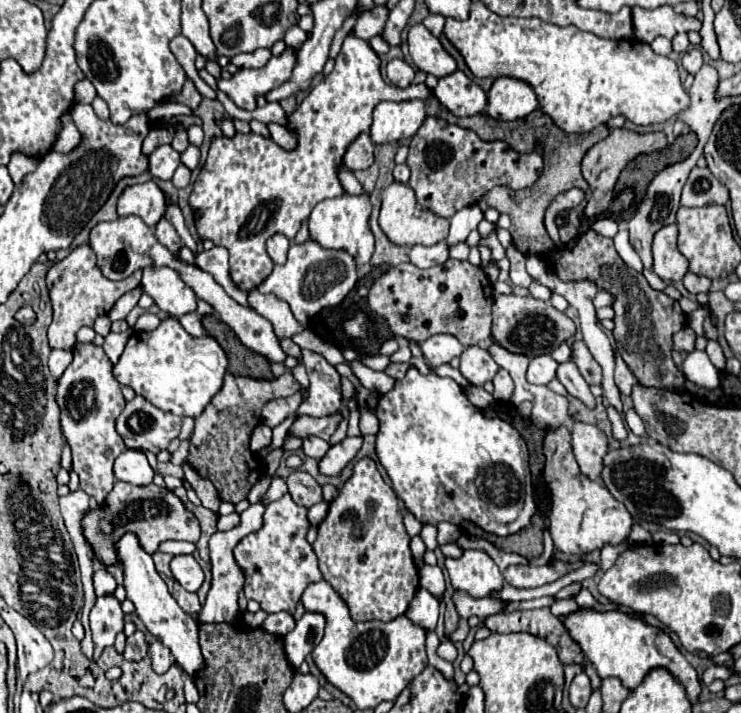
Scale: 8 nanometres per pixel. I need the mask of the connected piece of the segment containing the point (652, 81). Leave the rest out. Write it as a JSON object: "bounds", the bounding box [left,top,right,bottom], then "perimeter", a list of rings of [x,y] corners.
{"bounds":[445,1,689,133],"perimeter":[[[475,1],[471,5],[471,15],[467,21],[447,19],[445,35],[461,51],[475,77],[497,79],[505,75],[527,81],[535,89],[541,109],[555,121],[557,127],[567,133],[589,133],[617,115],[635,125],[663,123],[689,107],[689,95],[681,85],[677,63],[665,55],[653,53],[647,43],[641,43],[637,39],[609,41],[581,31],[575,25],[559,27],[535,17],[501,17],[497,13],[491,13],[481,1]]]}

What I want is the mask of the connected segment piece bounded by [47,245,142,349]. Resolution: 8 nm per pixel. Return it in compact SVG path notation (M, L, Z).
M81 245L81 247L73 249L63 261L55 263L47 273L47 287L49 287L49 295L51 295L51 305L53 305L53 323L49 327L51 349L73 349L75 333L83 325L91 327L99 315L109 313L121 295L125 295L141 285L141 278L142 269L135 271L135 275L131 275L131 279L111 281L111 279L103 277L103 273L97 267L95 253L89 245Z

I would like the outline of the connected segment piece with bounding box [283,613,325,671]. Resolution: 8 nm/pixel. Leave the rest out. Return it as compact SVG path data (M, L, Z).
M305 613L297 621L295 629L283 637L287 661L295 671L305 661L305 657L313 651L313 647L319 643L319 639L323 639L323 629L325 629L323 615Z

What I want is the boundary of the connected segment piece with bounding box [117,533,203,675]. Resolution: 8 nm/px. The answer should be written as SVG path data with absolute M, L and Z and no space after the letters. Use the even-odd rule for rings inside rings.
M127 533L123 539L117 543L117 555L123 563L123 573L125 573L125 589L127 589L127 599L133 601L139 619L145 623L147 631L155 635L165 647L171 649L175 663L189 675L195 675L195 671L203 669L203 655L199 651L199 627L197 621L187 615L175 599L169 595L165 581L159 577L155 571L153 559L139 547L139 541L135 535Z

